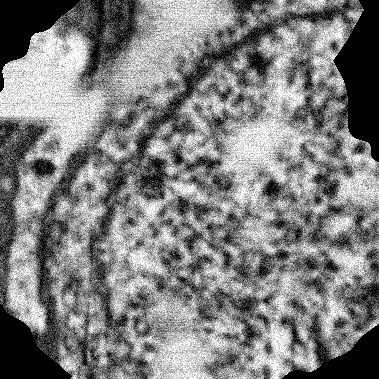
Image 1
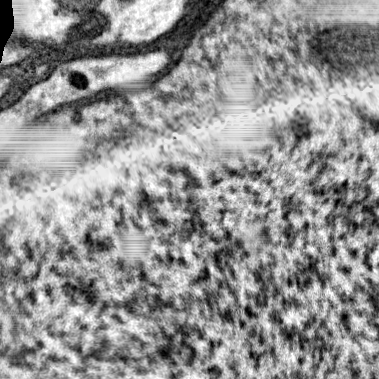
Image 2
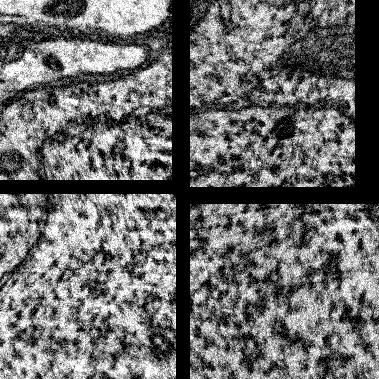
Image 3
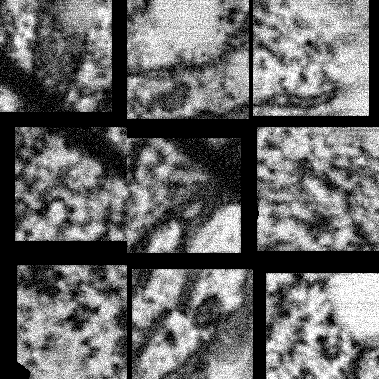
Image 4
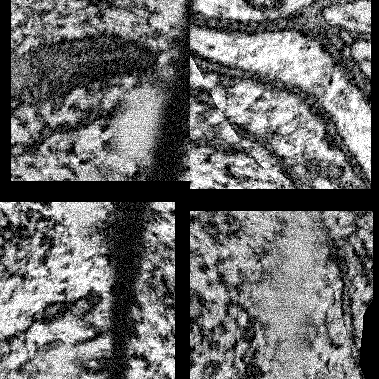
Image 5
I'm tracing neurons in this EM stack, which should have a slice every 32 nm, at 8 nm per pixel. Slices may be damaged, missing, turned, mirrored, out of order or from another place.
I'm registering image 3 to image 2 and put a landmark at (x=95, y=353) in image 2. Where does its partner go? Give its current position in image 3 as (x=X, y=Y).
(x=100, y=338)

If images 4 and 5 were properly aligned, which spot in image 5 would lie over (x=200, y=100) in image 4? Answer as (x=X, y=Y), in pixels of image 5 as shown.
(x=318, y=148)

